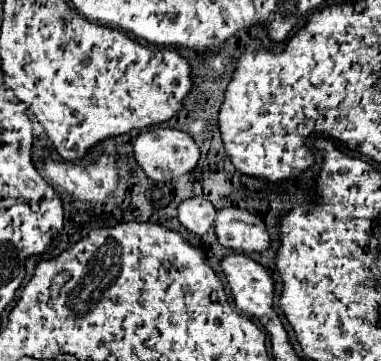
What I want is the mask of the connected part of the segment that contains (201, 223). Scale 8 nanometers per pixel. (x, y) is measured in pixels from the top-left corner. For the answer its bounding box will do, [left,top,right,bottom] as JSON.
[178,198,216,234]

